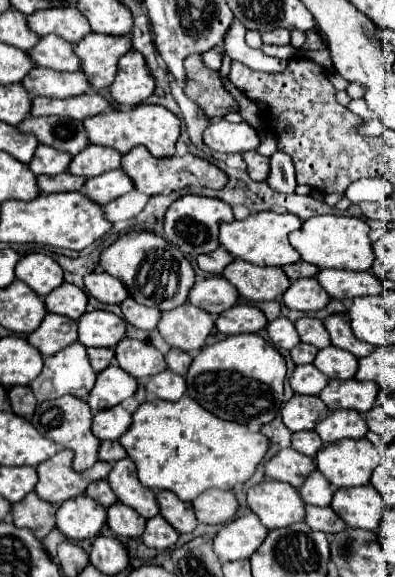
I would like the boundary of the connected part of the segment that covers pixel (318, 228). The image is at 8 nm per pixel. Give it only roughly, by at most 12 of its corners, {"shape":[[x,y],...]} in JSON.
{"shape":[[318,215],[290,233],[302,261],[368,271],[368,223]]}

